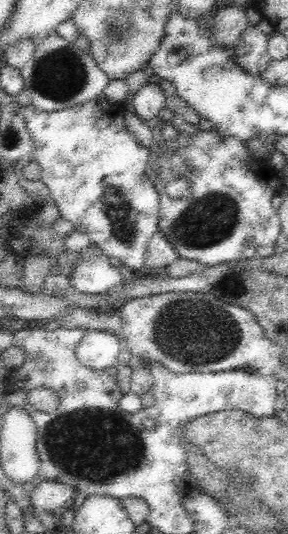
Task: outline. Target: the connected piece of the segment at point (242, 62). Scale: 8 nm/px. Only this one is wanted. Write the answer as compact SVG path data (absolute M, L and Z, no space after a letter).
M249 25L242 32L240 42L232 47L236 63L250 74L260 76L272 61L267 51L266 34Z

